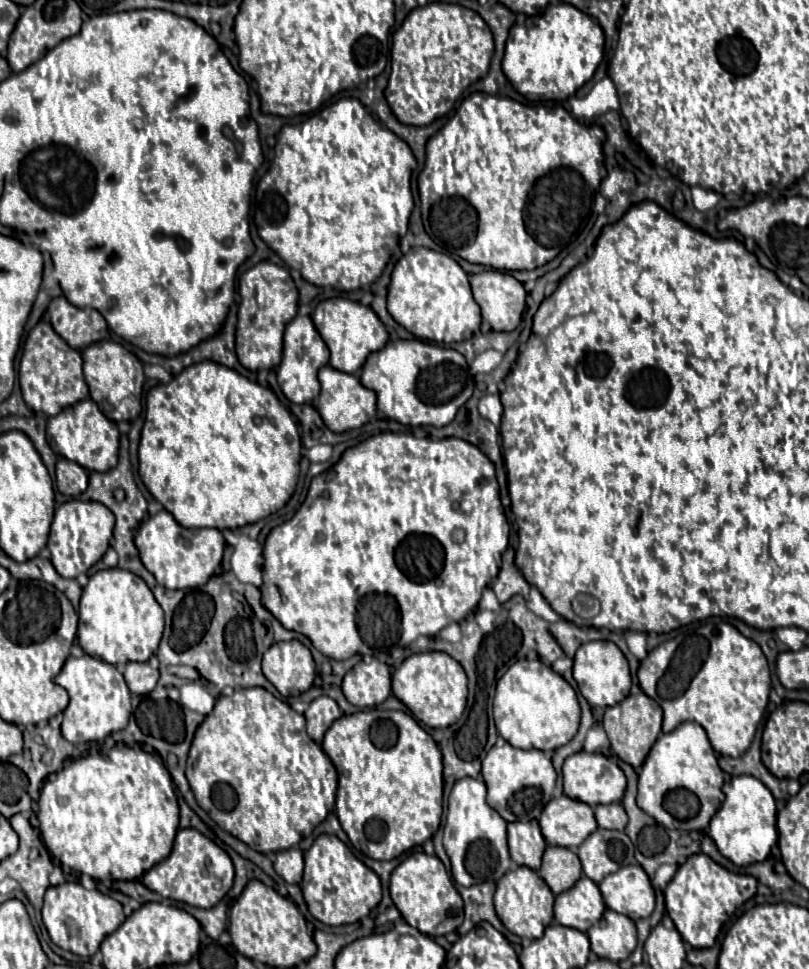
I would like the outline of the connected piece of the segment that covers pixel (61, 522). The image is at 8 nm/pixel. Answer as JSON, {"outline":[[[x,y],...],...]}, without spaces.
{"outline":[[[67,500],[55,510],[55,520],[51,524],[51,534],[47,548],[51,552],[51,562],[55,570],[65,578],[75,578],[81,572],[87,572],[95,562],[103,558],[113,536],[115,516],[109,508],[99,502]]]}

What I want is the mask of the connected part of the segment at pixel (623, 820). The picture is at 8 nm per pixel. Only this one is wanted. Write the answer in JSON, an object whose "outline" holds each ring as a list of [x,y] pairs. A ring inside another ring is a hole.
{"outline":[[[619,802],[617,804],[595,806],[595,818],[597,818],[597,824],[601,828],[623,830],[627,826],[627,812],[623,810],[623,806]]]}

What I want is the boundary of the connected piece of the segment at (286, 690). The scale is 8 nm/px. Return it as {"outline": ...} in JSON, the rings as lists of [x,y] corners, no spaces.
{"outline":[[[299,640],[275,642],[263,654],[263,674],[281,696],[303,694],[313,684],[315,662]]]}

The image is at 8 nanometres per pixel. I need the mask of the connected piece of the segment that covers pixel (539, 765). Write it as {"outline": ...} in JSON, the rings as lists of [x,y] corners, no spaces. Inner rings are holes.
{"outline":[[[499,738],[497,744],[487,752],[481,774],[487,786],[487,804],[507,822],[537,820],[545,804],[551,800],[557,780],[551,758],[547,758],[541,750],[519,750],[503,738]]]}

